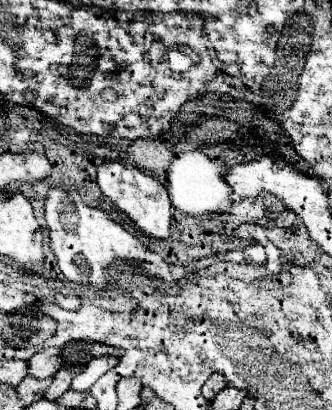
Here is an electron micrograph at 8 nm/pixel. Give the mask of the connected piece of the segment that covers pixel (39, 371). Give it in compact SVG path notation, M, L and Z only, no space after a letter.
M46 348L46 350L36 352L28 360L28 374L36 376L38 380L44 380L44 378L54 376L60 370L60 366L62 366L60 352L56 348Z

